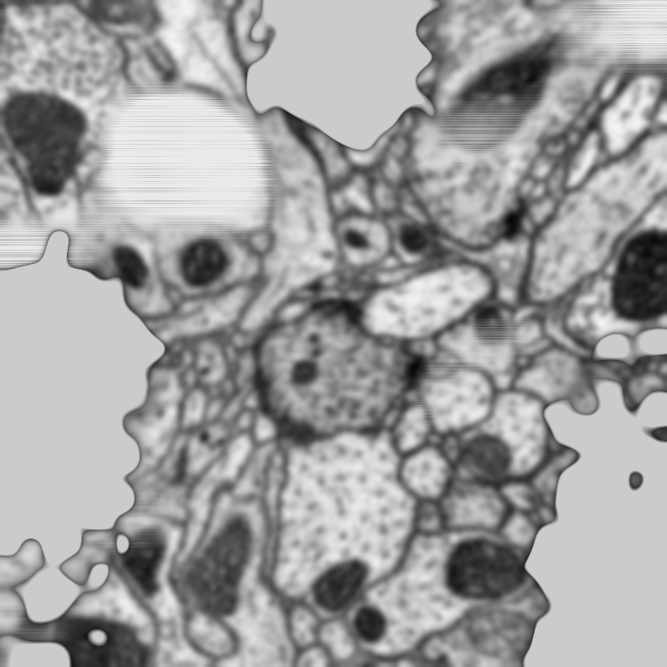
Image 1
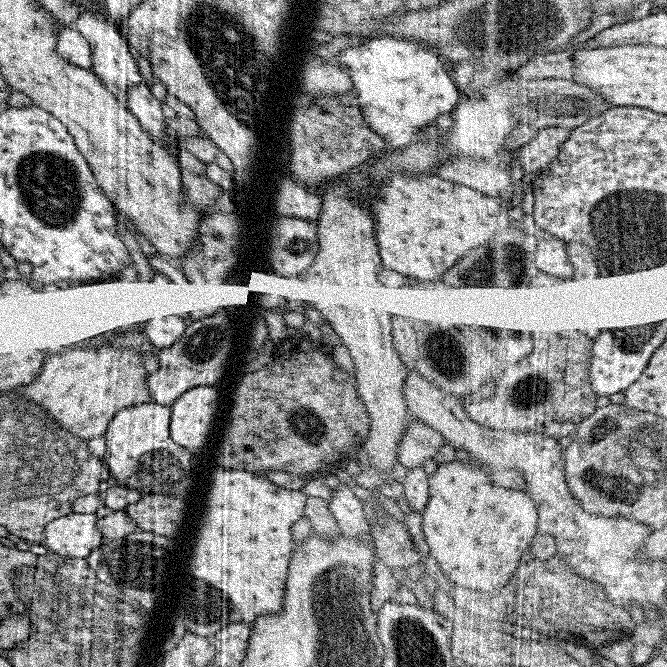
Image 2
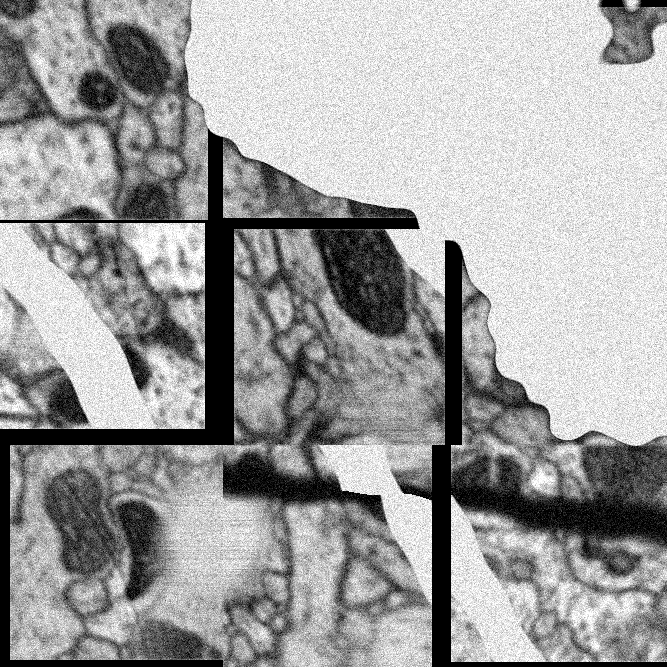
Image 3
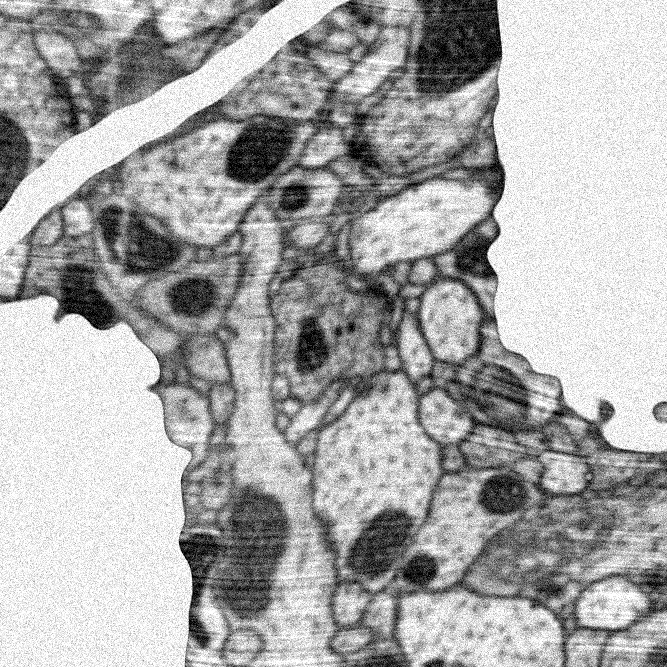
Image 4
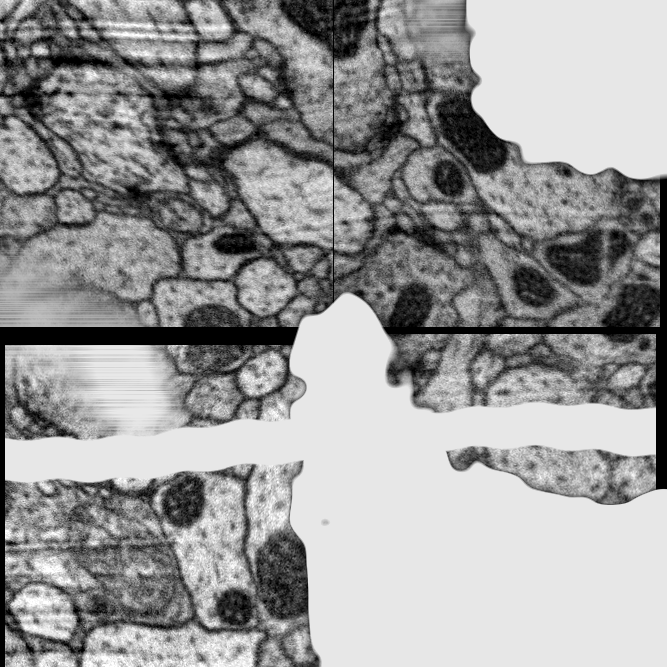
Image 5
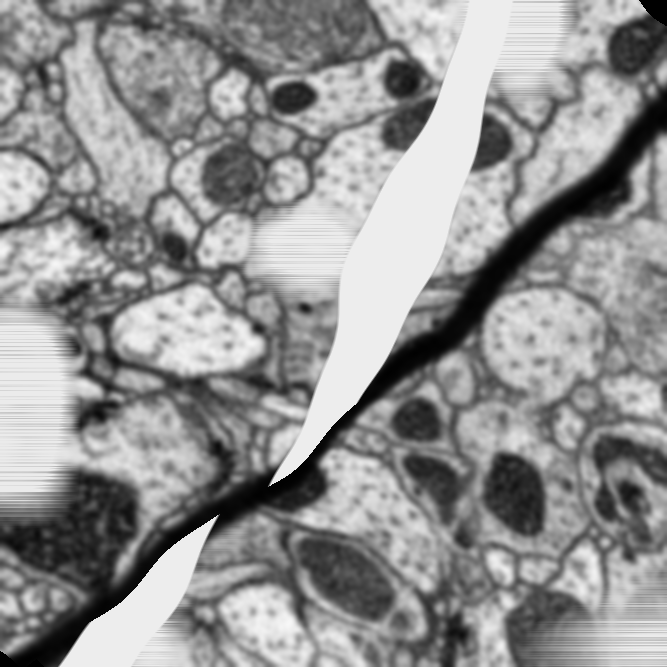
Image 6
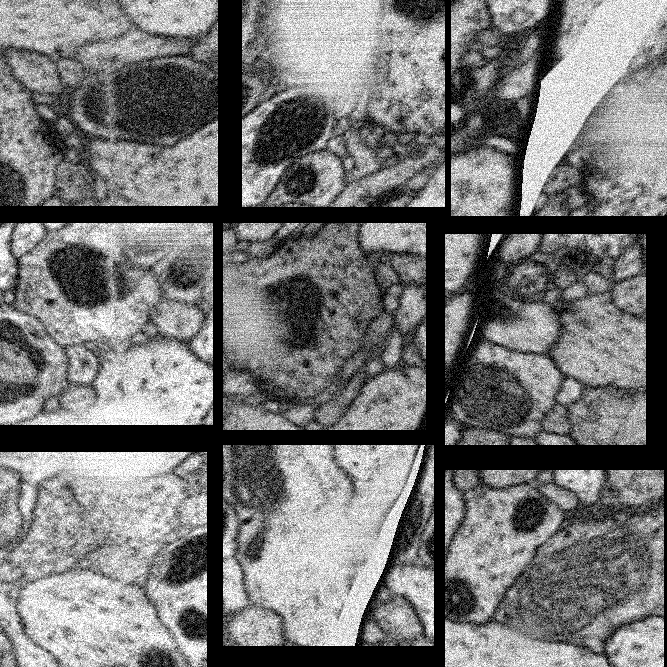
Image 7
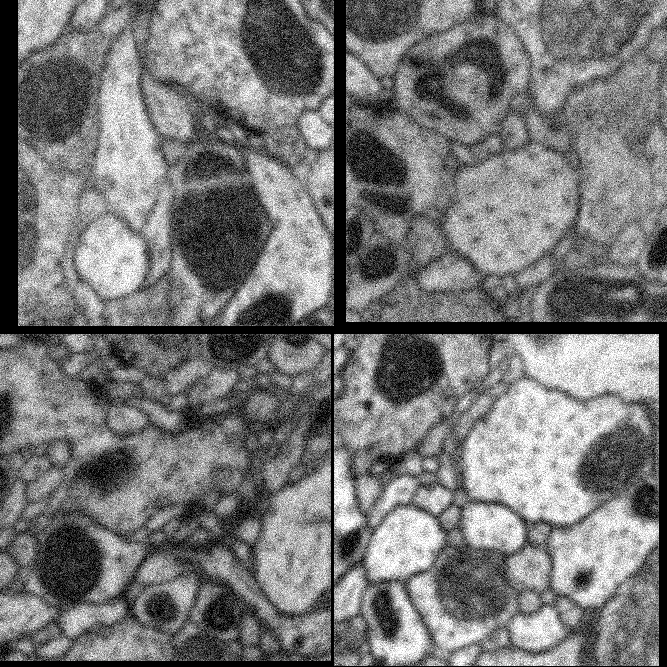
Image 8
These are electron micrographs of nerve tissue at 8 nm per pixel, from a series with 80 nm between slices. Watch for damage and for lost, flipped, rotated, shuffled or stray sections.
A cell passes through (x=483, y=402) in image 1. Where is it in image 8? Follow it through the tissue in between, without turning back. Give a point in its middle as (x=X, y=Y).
(x=408, y=542)

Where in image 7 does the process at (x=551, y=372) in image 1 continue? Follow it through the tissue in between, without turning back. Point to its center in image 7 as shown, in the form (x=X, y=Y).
(x=604, y=346)

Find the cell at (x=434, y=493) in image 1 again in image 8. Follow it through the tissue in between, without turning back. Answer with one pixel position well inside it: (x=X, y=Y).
(x=490, y=526)

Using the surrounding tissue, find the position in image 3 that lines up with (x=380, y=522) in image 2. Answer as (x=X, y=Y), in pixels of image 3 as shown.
(x=311, y=666)

